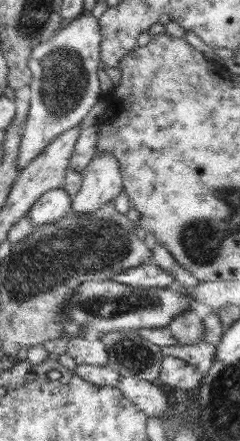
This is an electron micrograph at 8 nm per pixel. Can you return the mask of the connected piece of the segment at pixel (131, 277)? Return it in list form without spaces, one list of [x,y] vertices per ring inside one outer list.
[[[146,263],[121,271],[119,274],[113,275],[111,280],[142,288],[168,288],[177,285],[172,278],[172,273],[162,270],[155,263]]]

